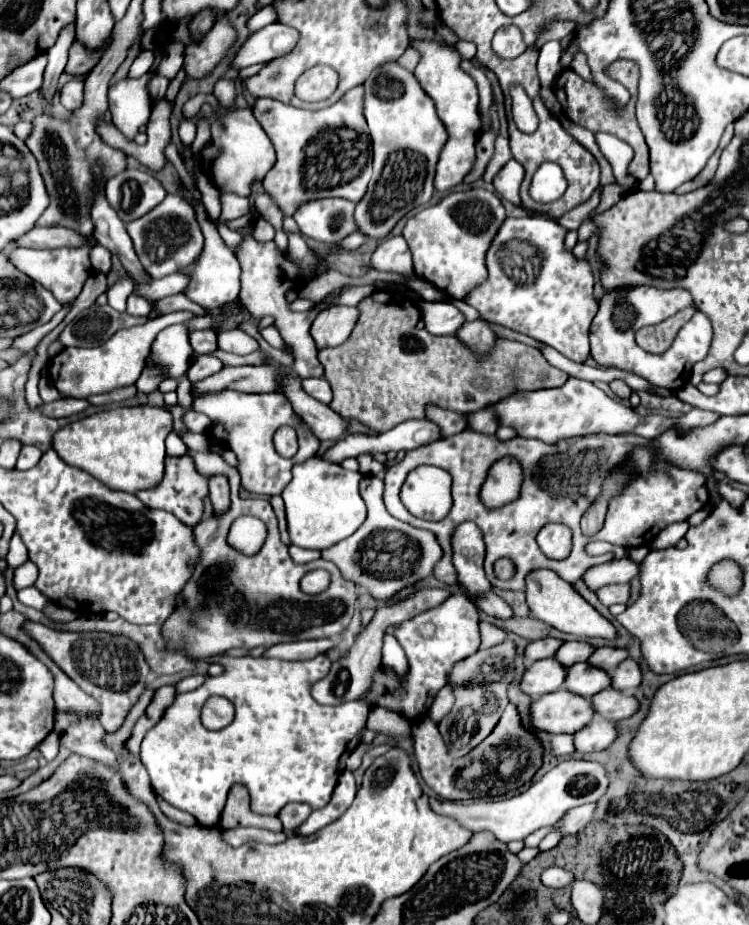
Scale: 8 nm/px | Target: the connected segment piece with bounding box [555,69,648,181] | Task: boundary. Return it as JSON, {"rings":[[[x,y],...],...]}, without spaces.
{"rings":[[[564,69],[560,73],[555,81],[555,94],[562,106],[565,115],[568,115],[570,121],[574,121],[576,125],[582,125],[584,129],[592,131],[592,133],[612,133],[616,135],[618,139],[626,141],[632,149],[634,149],[634,159],[630,161],[628,165],[628,173],[632,177],[636,177],[638,181],[642,181],[646,175],[648,175],[648,147],[644,143],[644,137],[642,137],[642,131],[636,123],[636,115],[634,115],[634,107],[636,107],[636,101],[632,99],[630,105],[622,111],[622,115],[616,115],[614,111],[610,111],[608,107],[604,107],[604,101],[602,101],[602,95],[600,91],[596,89],[594,83],[590,81],[584,81],[580,75],[576,75],[572,69]]]}

